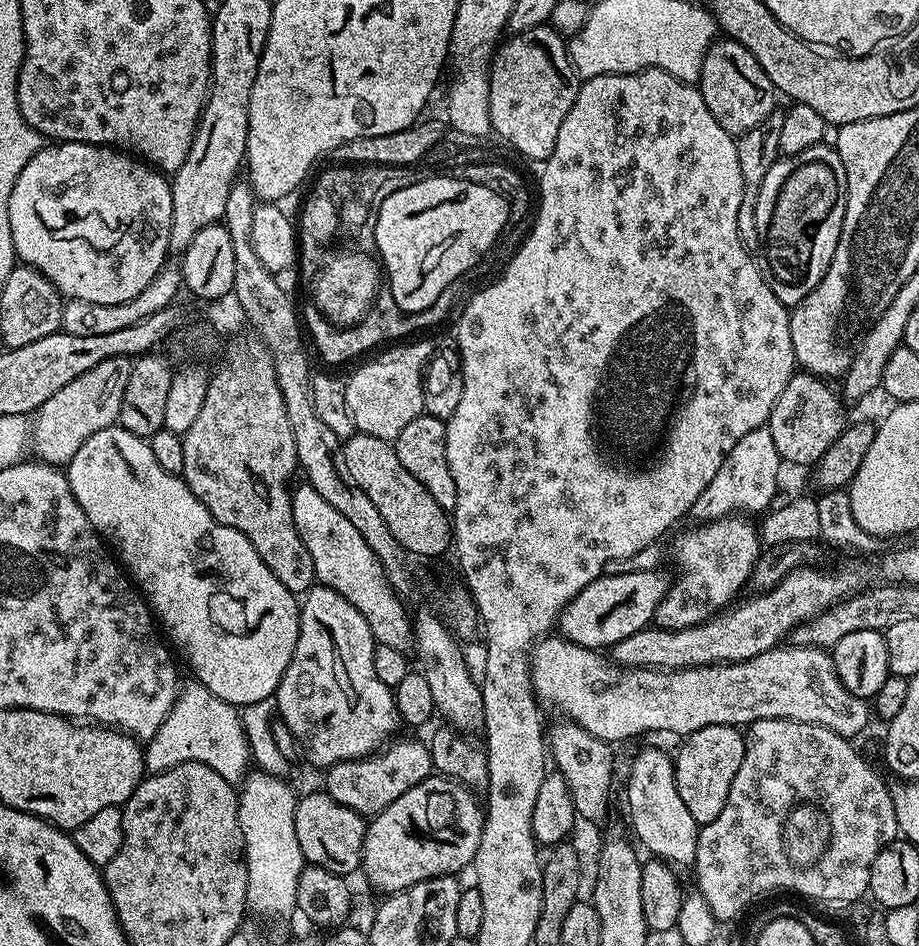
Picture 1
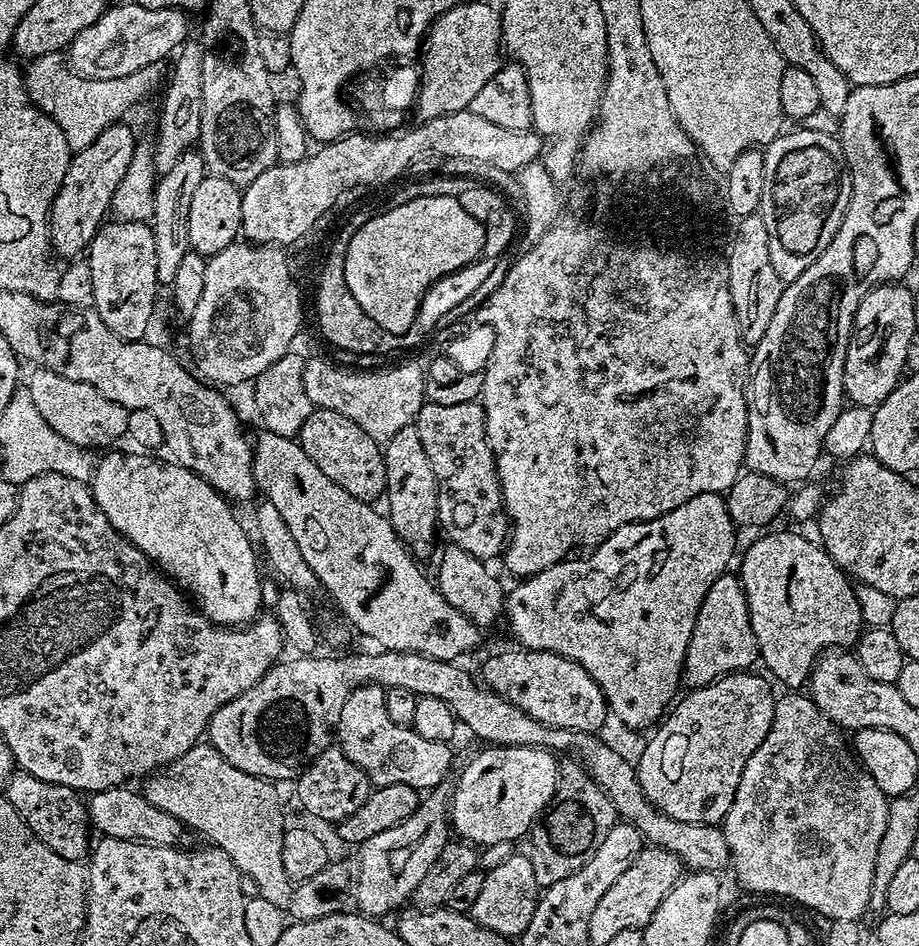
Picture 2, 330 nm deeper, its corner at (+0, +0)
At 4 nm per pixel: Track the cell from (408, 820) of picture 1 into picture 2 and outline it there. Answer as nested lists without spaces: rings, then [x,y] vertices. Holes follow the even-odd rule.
[[[484,746],[481,752],[460,772],[460,781],[455,781],[450,801],[450,828],[459,839],[473,845],[483,846],[502,842],[519,841],[519,836],[527,837],[533,824],[540,818],[544,807],[556,789],[558,760],[545,748],[518,746]]]

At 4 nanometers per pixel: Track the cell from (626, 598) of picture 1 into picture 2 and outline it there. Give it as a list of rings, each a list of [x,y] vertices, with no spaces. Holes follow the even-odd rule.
[[[776,530],[757,535],[744,557],[742,552],[738,579],[748,599],[759,659],[772,671],[773,681],[781,680],[785,689],[800,690],[807,685],[821,652],[855,645],[866,621],[853,581],[815,539],[772,531]]]

